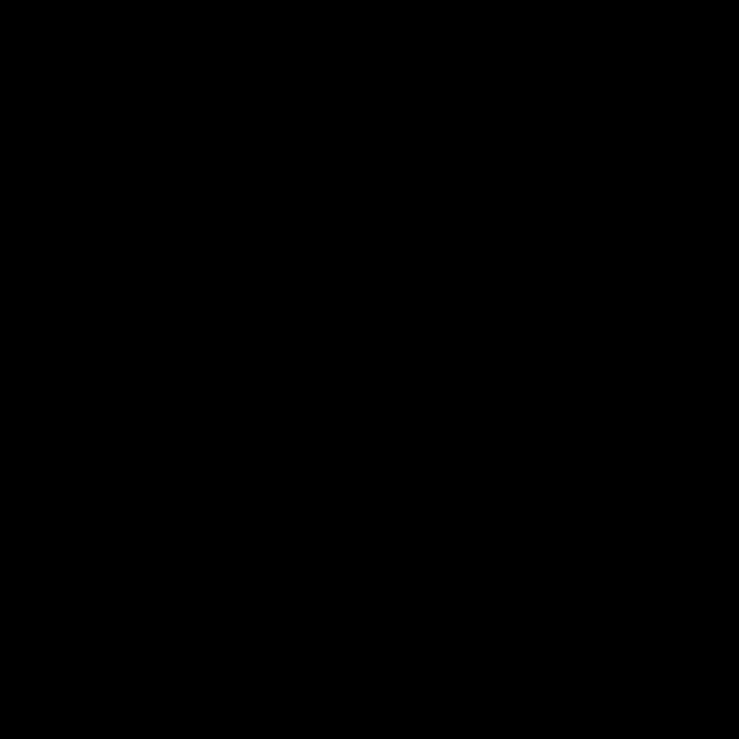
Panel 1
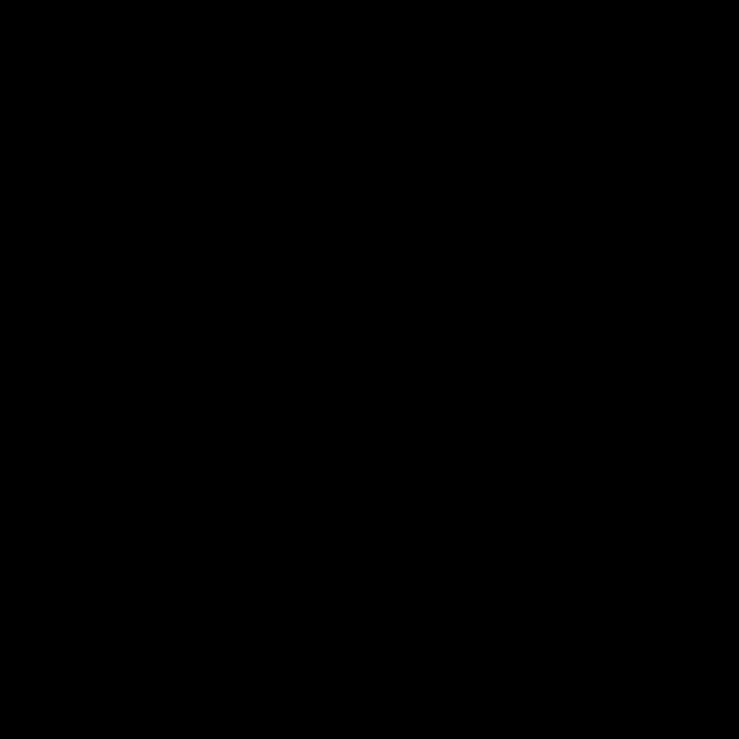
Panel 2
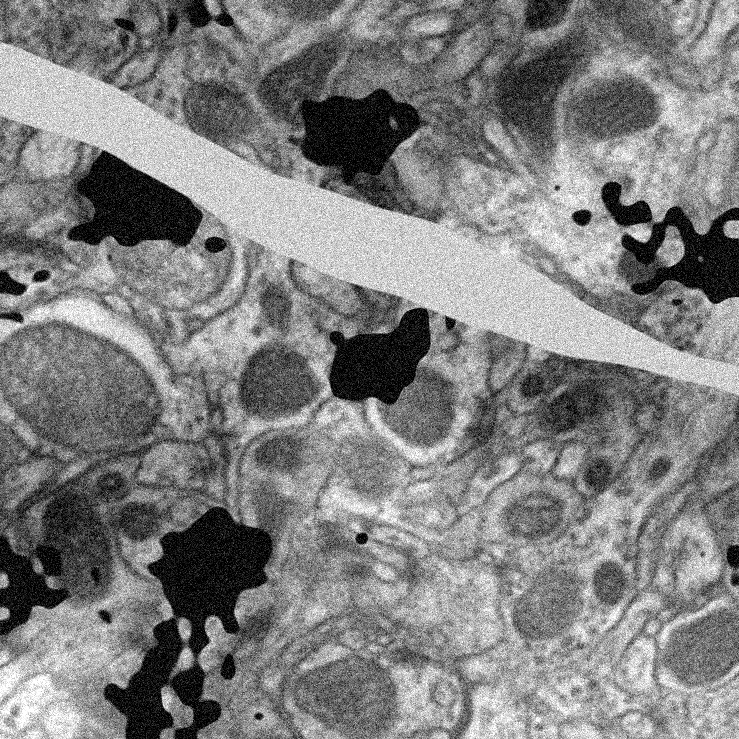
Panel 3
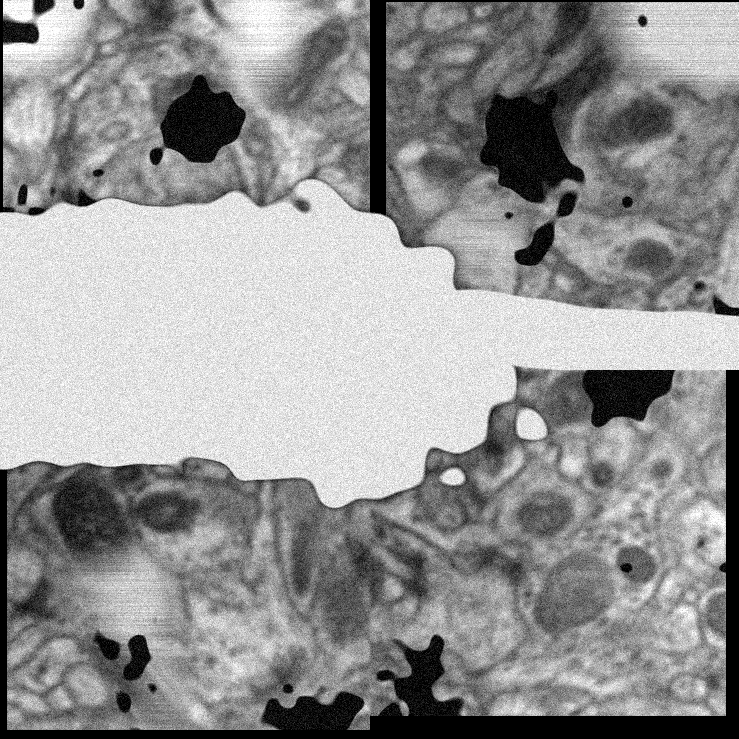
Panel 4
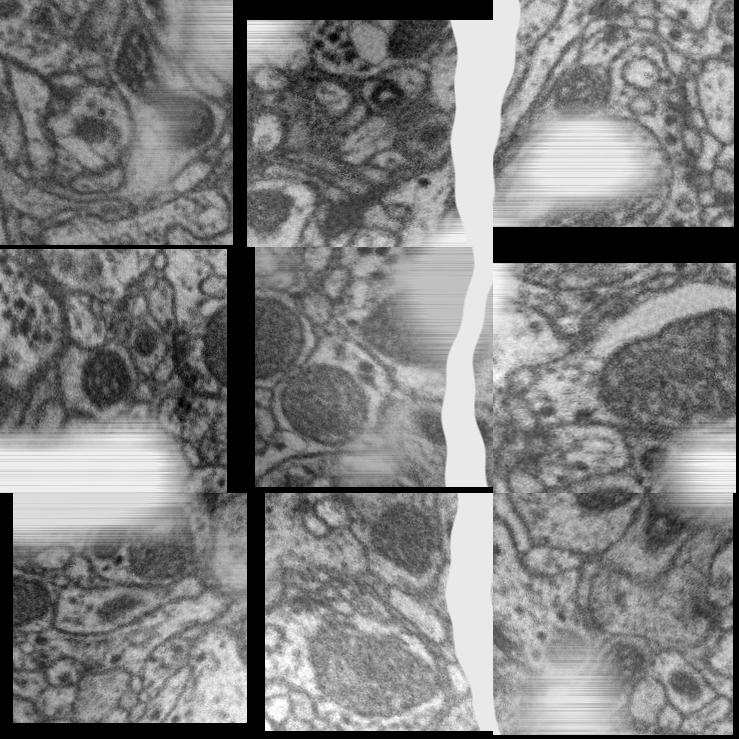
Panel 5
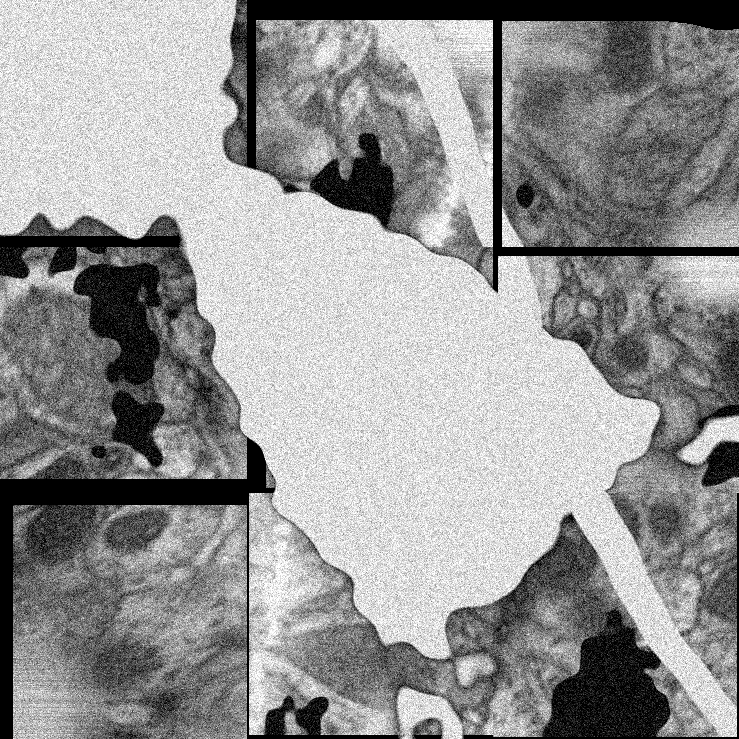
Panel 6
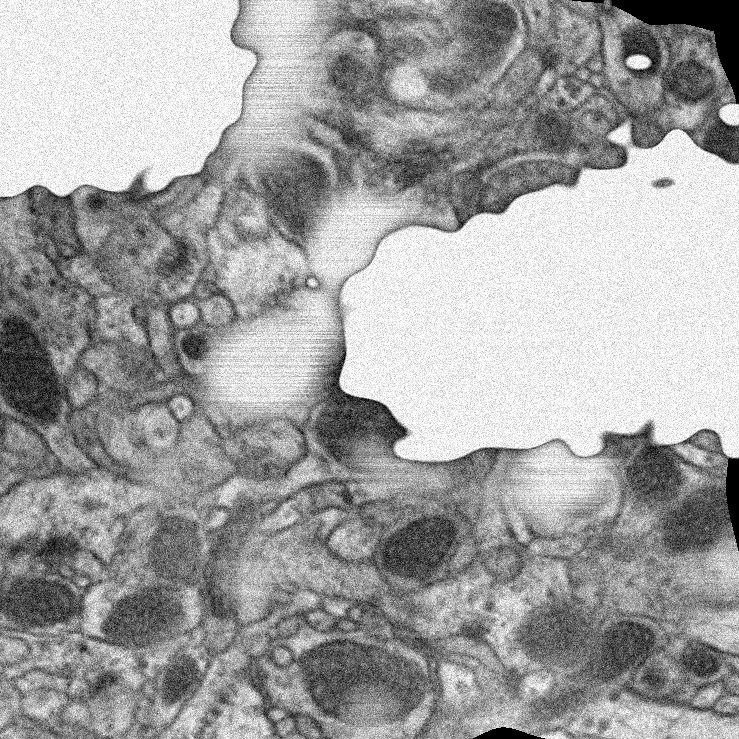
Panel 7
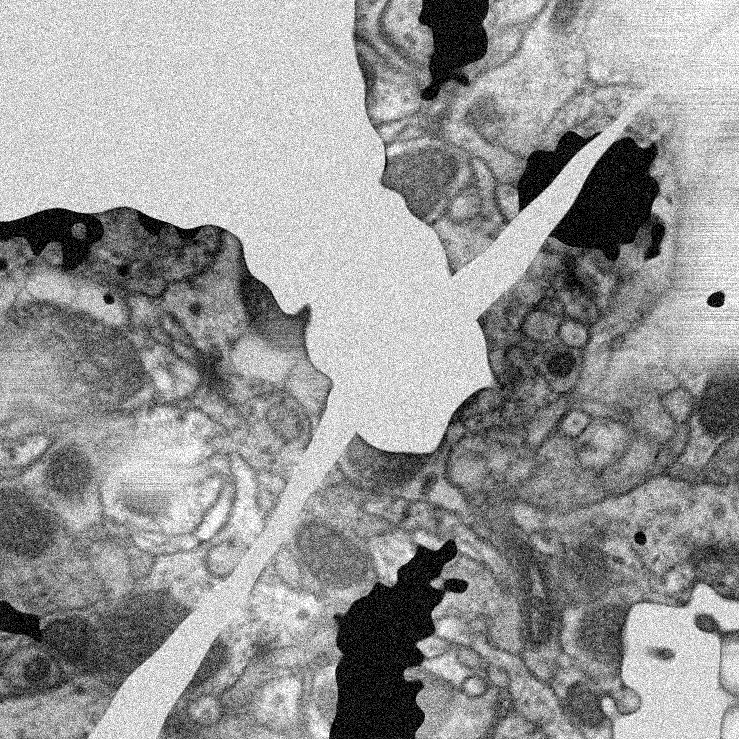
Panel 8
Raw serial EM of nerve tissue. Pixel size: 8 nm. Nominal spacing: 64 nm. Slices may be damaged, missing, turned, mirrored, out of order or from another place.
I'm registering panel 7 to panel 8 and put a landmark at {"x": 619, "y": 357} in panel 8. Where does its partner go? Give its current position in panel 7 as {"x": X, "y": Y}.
{"x": 137, "y": 333}

